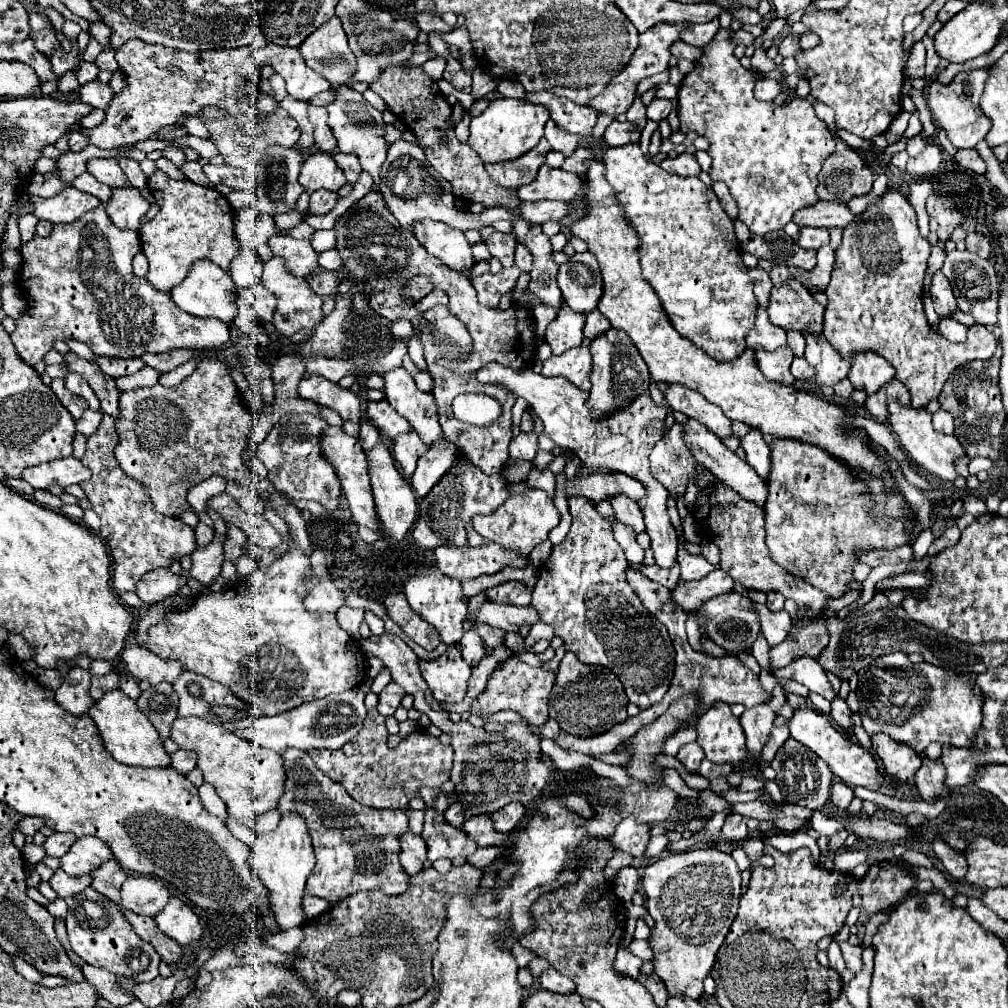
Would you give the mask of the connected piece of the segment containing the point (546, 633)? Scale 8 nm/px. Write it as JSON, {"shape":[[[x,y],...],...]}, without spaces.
{"shape":[[[537,622],[537,626],[531,626],[531,630],[529,630],[529,634],[525,636],[525,640],[523,640],[523,644],[525,644],[525,650],[527,652],[531,652],[531,648],[533,648],[533,644],[535,642],[539,642],[539,640],[553,640],[553,630],[551,630],[551,626],[547,626],[545,622]]]}

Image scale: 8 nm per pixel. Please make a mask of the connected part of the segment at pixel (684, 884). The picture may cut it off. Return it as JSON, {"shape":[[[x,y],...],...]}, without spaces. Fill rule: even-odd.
{"shape":[[[695,848],[681,854],[669,854],[669,858],[661,858],[649,864],[643,872],[643,892],[647,898],[649,914],[655,920],[655,928],[651,930],[651,946],[655,950],[653,966],[655,974],[665,982],[667,992],[683,994],[687,998],[703,996],[703,978],[711,972],[715,964],[717,950],[721,948],[733,918],[737,916],[739,896],[741,896],[741,874],[731,854],[715,850],[715,848]]]}

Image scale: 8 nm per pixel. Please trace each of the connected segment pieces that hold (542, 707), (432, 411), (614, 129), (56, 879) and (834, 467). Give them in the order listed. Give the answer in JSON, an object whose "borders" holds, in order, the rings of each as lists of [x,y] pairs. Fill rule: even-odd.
{"borders":[[[[511,656],[493,670],[485,692],[473,700],[471,710],[473,712],[477,712],[477,710],[485,710],[485,712],[513,710],[513,712],[519,712],[529,724],[541,726],[549,716],[547,714],[547,696],[551,692],[553,682],[555,682],[555,672],[551,672],[547,668],[531,668],[525,662],[521,662],[519,658]]],[[[397,368],[395,372],[383,374],[383,380],[389,404],[399,412],[399,416],[409,420],[413,430],[427,446],[445,438],[439,426],[439,414],[433,394],[421,392],[413,376],[409,376],[405,368]]],[[[613,120],[613,124],[605,130],[603,140],[607,146],[623,146],[629,142],[639,142],[641,130],[637,128],[637,124],[625,120],[625,122],[617,122]]],[[[61,868],[53,874],[51,878],[51,886],[53,890],[59,894],[59,898],[67,898],[67,896],[73,896],[81,890],[85,890],[87,886],[91,884],[91,876],[85,874],[85,876],[67,876]]],[[[775,440],[771,446],[771,474],[769,474],[769,480],[767,480],[767,486],[769,486],[769,496],[767,496],[767,502],[765,502],[765,530],[767,530],[767,548],[771,550],[771,558],[773,562],[777,562],[781,568],[785,568],[787,572],[791,572],[793,576],[801,578],[801,580],[807,580],[809,584],[813,584],[815,588],[823,590],[825,594],[829,594],[831,598],[841,598],[845,594],[845,590],[849,588],[849,584],[855,580],[853,578],[853,566],[859,562],[859,548],[863,550],[895,550],[903,544],[909,542],[909,536],[913,532],[913,518],[907,516],[907,518],[891,518],[885,514],[885,508],[887,508],[887,496],[885,494],[885,480],[881,476],[875,476],[875,474],[869,474],[865,470],[855,470],[851,468],[849,464],[845,464],[841,458],[835,458],[833,454],[825,452],[823,448],[815,446],[815,444],[805,444],[805,442],[799,442],[799,440]]]]}

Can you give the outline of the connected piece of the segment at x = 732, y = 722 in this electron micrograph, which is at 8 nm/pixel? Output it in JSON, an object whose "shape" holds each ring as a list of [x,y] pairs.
{"shape":[[[717,702],[705,714],[701,714],[695,722],[697,742],[705,750],[705,758],[711,762],[723,764],[739,764],[747,756],[745,734],[729,710],[729,704]]]}

